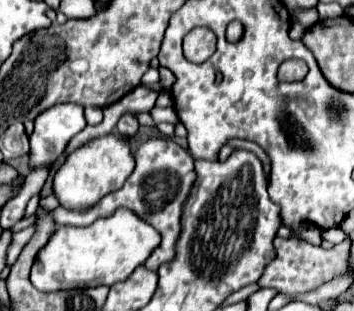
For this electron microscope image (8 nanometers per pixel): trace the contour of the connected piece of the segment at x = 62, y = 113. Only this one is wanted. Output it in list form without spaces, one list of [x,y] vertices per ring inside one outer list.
[[[59,103],[35,119],[35,129],[29,135],[31,151],[29,151],[29,167],[51,167],[67,147],[69,139],[85,129],[83,107],[75,103]]]

